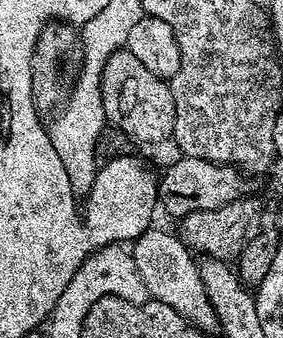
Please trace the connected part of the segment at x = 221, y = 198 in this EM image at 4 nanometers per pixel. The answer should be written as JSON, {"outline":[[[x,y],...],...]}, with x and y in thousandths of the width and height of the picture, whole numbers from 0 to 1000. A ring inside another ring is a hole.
{"outline":[[[671,459],[625,464],[625,473],[587,500],[565,509],[562,538],[555,547],[555,574],[562,580],[565,609],[583,612],[583,624],[597,636],[625,636],[622,642],[650,642],[689,630],[693,624],[728,624],[731,618],[774,618],[795,601],[827,601],[834,589],[876,580],[880,541],[862,515],[830,494],[809,494],[795,482],[749,482],[728,470],[693,470]]]}

